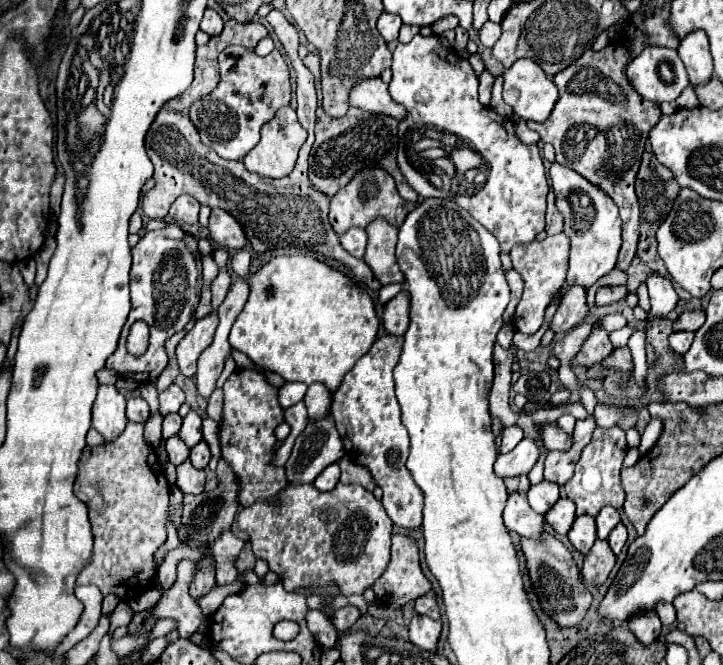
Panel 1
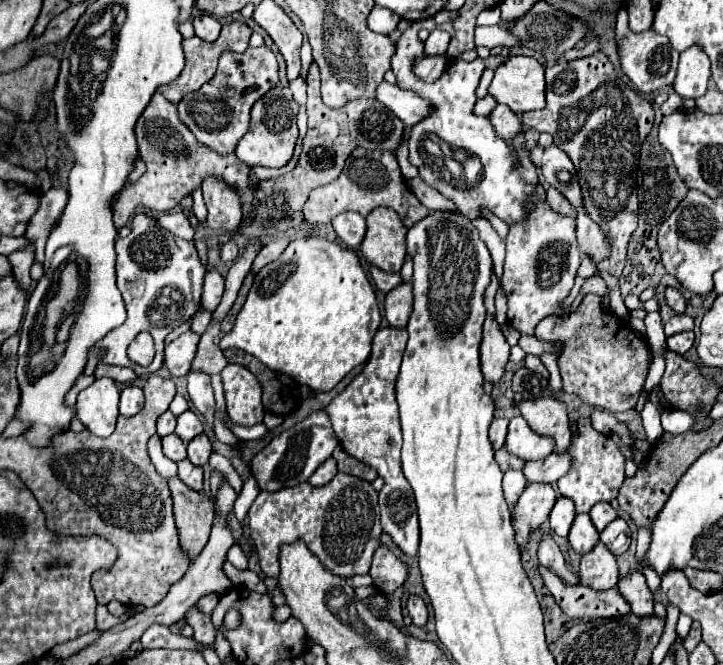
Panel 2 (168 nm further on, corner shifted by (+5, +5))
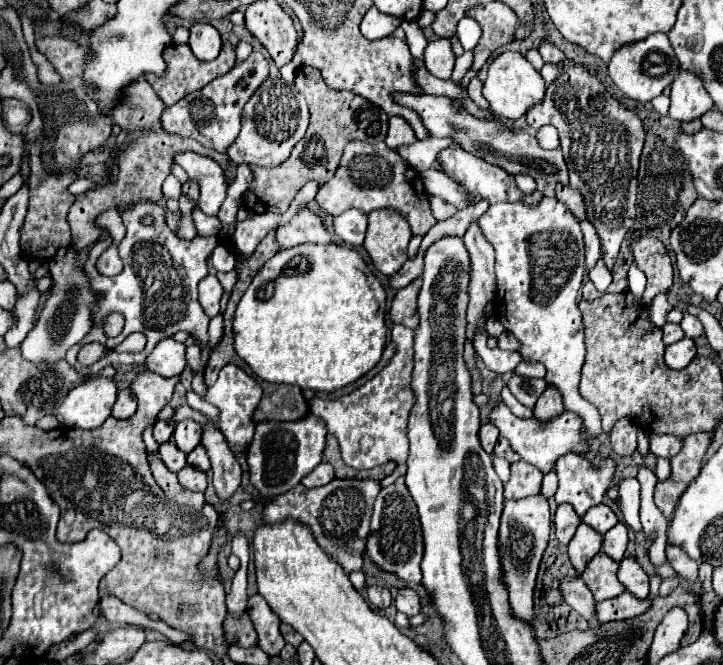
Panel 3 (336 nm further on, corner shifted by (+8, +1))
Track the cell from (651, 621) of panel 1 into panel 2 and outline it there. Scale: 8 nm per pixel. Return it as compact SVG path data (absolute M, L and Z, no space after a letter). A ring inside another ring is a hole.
M631 569L629 575L619 579L617 589L631 605L631 611L635 615L651 615L653 613L653 593L647 587L645 575L637 569Z

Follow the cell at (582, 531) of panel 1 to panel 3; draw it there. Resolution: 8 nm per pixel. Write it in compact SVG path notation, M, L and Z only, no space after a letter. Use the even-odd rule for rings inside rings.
M580 523L576 535L572 537L572 543L568 543L568 555L578 575L584 571L586 563L600 551L600 547L602 547L602 535L592 531L592 527L588 527L586 523Z

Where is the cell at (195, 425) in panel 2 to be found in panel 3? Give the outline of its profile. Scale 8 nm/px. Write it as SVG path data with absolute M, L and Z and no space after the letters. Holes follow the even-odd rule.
M192 419L180 421L174 429L174 443L184 453L190 453L200 443L200 439L202 439L202 427Z

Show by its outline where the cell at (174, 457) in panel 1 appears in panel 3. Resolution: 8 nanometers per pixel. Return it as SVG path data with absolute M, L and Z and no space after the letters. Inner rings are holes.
M170 439L168 443L162 443L162 445L160 445L160 459L162 459L164 465L166 465L170 471L174 471L174 473L178 473L178 471L186 465L186 455L174 445L172 439Z

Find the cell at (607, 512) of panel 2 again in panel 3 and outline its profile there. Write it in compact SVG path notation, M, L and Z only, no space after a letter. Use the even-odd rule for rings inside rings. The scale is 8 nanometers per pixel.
M596 505L596 507L588 509L588 513L582 517L582 521L604 535L608 529L612 529L618 523L618 517L608 505Z

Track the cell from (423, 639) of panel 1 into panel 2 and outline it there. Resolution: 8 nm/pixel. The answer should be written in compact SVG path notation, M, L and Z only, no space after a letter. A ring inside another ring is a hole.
M409 595L407 597L407 611L409 611L409 617L413 619L413 623L417 627L421 627L421 625L427 623L427 605L423 603L421 597Z

